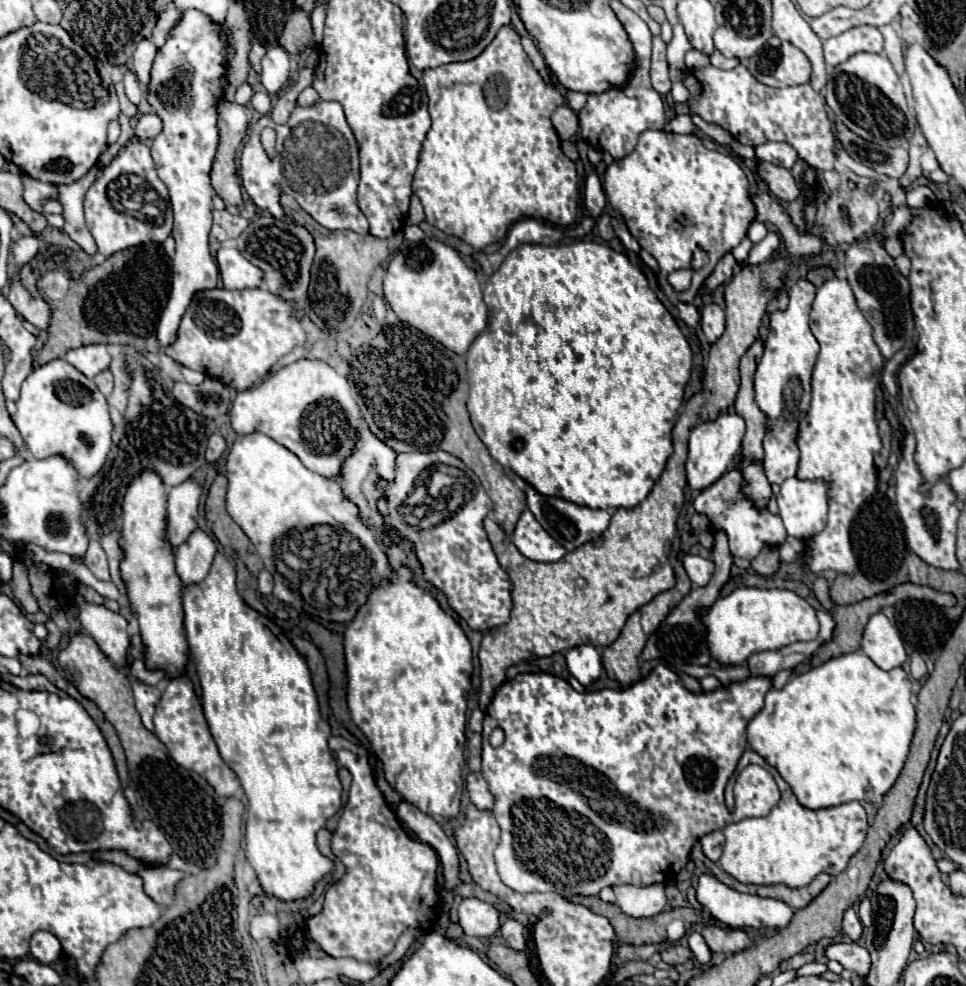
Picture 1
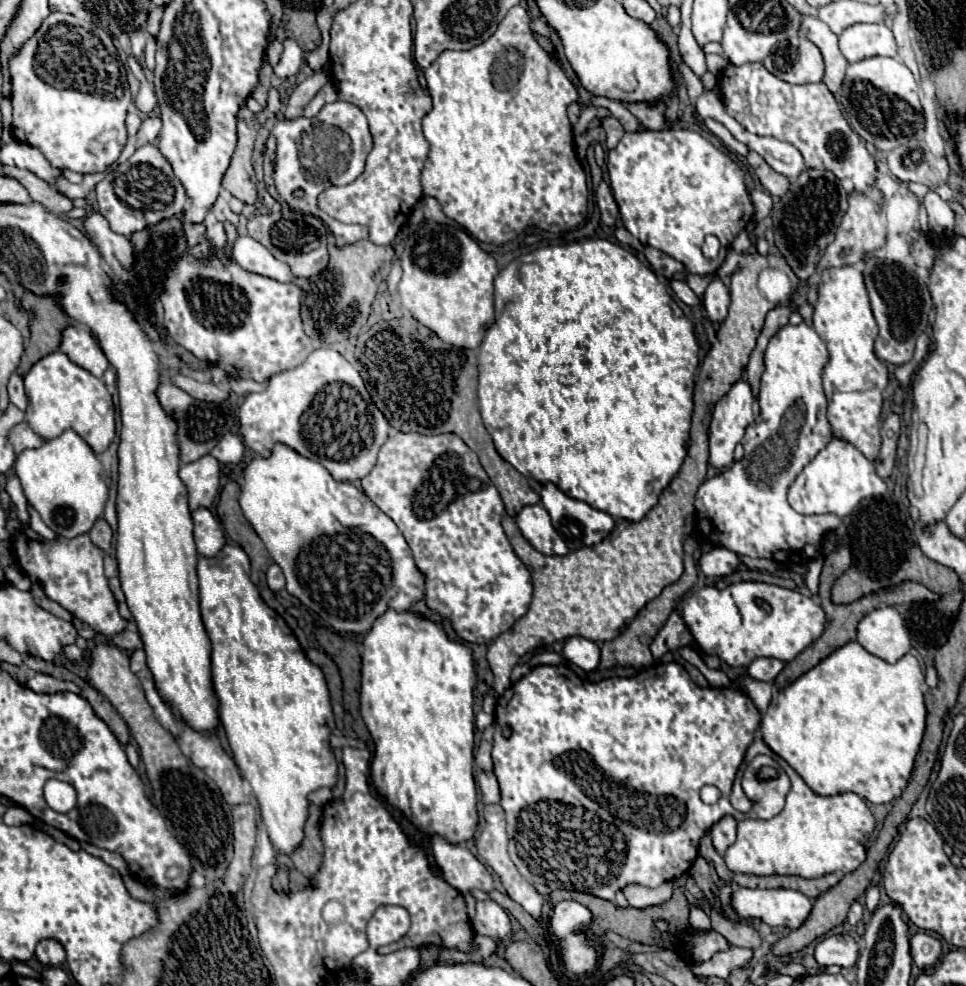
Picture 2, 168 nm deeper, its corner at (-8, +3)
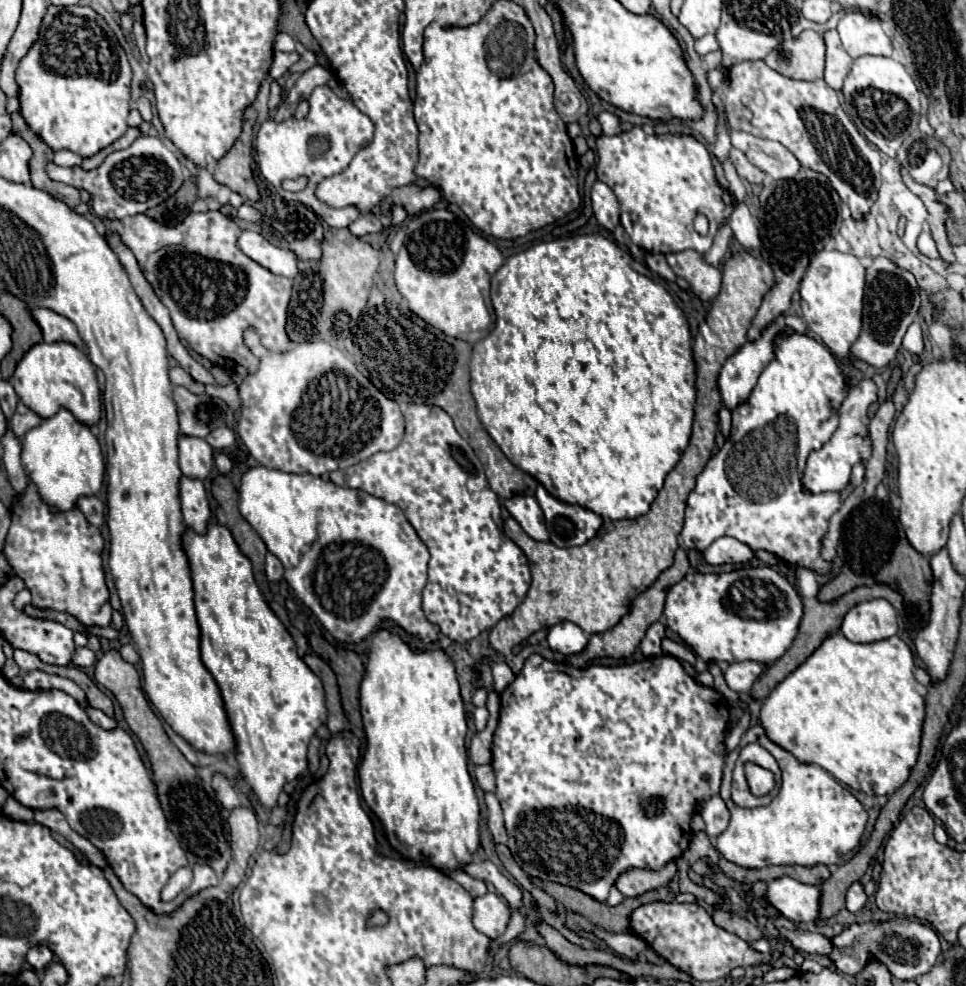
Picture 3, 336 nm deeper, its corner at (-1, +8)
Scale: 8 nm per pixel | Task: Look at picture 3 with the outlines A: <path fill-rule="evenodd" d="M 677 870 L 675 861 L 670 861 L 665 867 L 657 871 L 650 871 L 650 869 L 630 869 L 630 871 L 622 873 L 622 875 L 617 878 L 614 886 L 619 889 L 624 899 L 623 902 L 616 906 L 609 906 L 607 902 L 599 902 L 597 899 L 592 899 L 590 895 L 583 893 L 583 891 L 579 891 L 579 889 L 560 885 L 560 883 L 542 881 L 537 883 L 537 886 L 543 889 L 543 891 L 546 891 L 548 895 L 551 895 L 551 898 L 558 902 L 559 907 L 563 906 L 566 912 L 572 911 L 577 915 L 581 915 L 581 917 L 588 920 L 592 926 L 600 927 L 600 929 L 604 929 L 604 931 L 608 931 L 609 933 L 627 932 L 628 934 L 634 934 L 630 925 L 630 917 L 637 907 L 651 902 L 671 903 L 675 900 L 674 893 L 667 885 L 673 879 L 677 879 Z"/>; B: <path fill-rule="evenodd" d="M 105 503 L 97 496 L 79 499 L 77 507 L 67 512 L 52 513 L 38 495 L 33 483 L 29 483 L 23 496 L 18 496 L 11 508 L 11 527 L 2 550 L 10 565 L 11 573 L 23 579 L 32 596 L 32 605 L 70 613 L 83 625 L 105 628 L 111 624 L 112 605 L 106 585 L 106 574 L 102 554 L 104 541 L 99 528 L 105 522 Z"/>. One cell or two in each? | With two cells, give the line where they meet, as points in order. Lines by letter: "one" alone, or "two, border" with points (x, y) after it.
A: two, border (666, 886), (647, 890), (637, 896), (624, 898)
B: two, border (78, 507), (86, 519), (98, 528)

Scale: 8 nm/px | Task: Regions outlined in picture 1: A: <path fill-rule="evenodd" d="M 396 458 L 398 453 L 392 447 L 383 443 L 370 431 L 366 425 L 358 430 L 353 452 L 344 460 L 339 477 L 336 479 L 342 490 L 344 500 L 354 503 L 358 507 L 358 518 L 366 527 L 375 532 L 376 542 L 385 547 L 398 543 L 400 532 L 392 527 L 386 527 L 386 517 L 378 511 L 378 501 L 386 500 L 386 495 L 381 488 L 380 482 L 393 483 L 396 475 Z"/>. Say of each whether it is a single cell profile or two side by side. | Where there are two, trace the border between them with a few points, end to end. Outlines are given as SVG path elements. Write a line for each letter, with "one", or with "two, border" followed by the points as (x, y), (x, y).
A: one

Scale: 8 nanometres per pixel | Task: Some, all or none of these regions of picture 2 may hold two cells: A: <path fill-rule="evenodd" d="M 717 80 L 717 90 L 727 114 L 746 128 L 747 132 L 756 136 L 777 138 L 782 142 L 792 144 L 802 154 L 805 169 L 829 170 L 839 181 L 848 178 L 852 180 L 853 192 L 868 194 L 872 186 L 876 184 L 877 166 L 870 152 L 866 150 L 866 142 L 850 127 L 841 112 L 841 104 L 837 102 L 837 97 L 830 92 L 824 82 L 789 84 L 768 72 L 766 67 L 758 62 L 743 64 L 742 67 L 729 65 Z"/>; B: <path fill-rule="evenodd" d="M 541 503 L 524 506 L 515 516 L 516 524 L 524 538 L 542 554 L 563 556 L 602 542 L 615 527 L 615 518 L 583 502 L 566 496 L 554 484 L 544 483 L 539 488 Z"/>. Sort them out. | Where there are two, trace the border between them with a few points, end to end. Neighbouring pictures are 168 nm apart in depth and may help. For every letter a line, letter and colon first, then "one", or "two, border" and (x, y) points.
A: one
B: two, border (540, 504), (547, 511), (554, 530), (569, 550)

